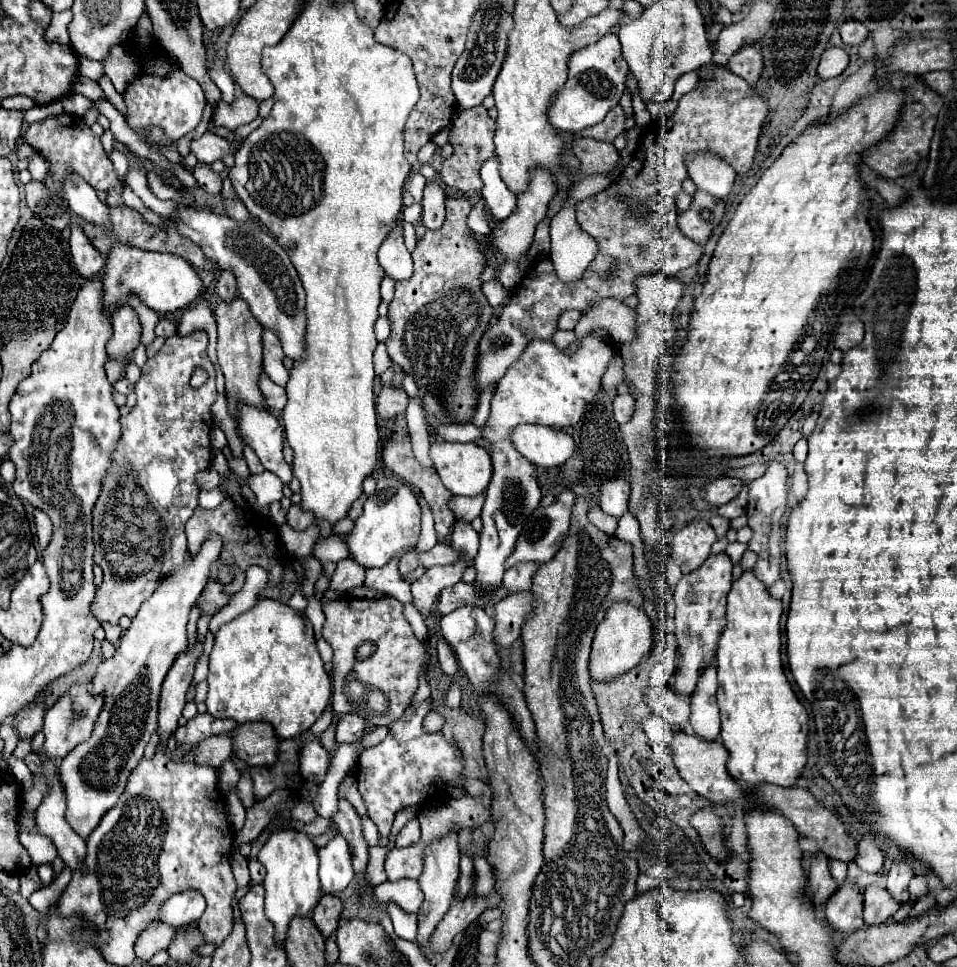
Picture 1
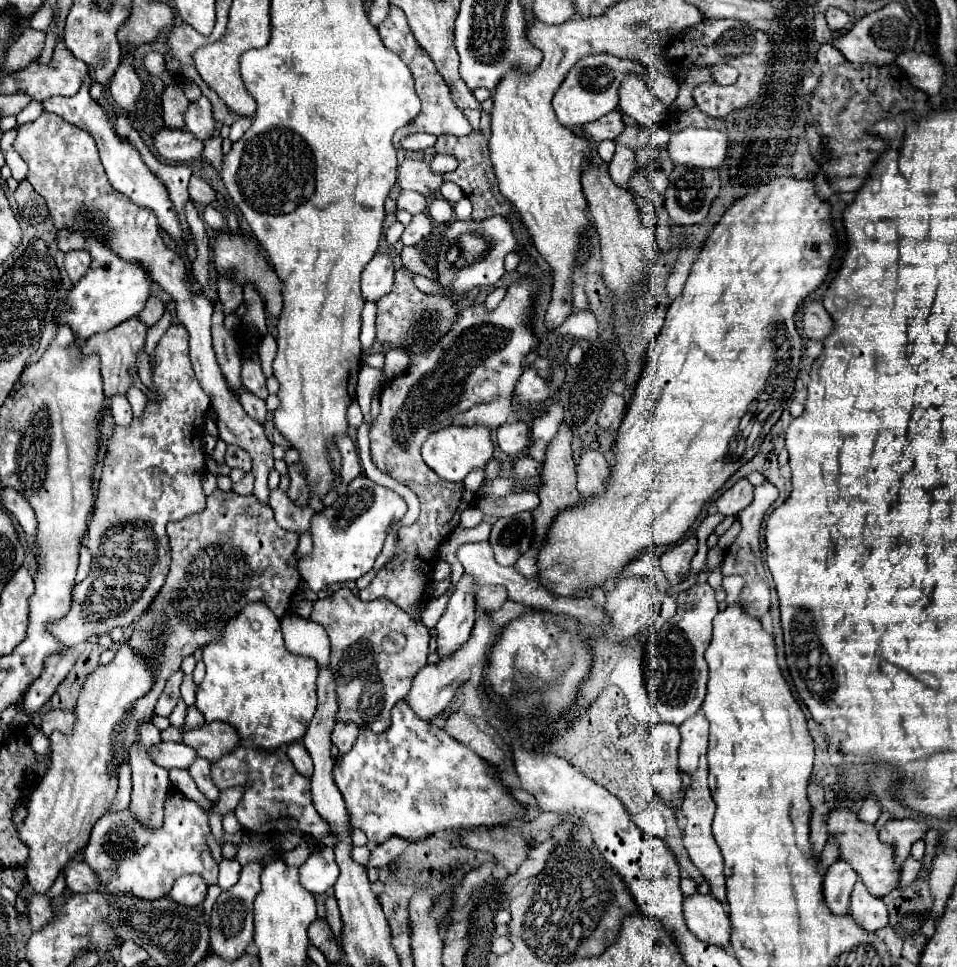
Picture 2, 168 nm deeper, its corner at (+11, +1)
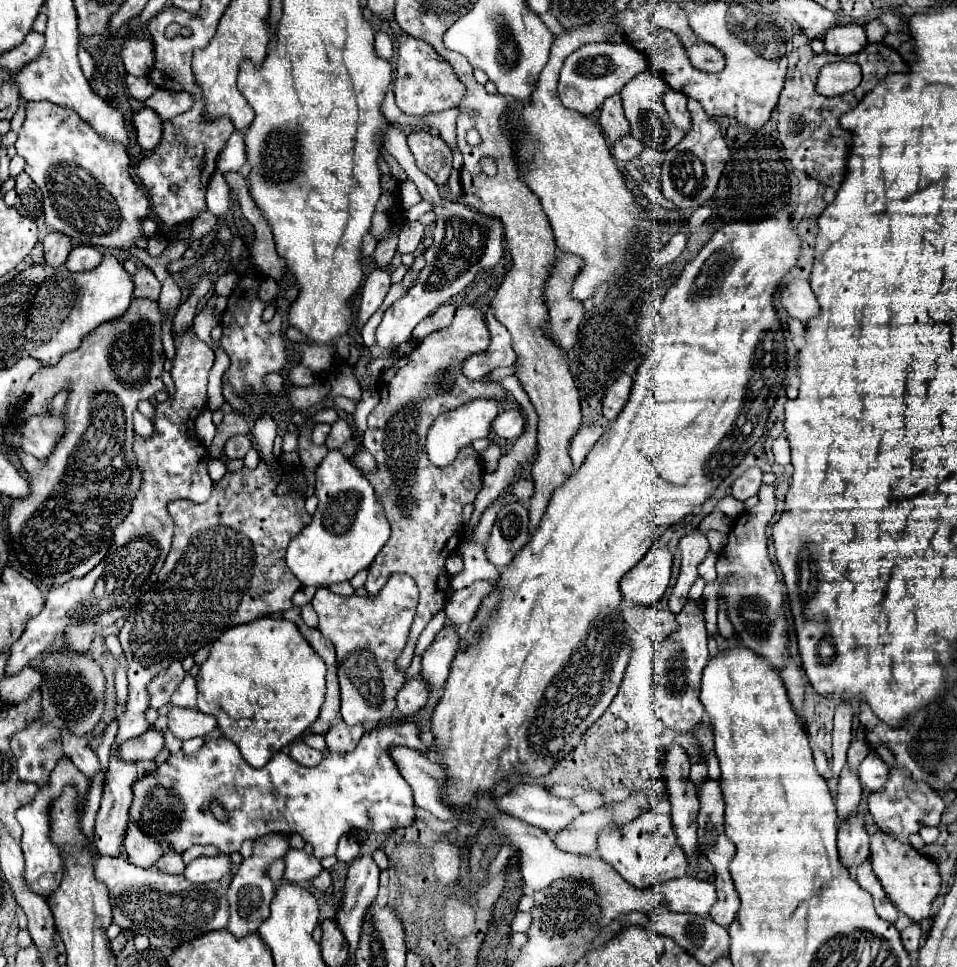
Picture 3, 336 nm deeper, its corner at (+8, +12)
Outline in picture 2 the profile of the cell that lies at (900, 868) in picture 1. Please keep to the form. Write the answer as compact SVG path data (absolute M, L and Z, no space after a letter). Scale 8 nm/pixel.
M889 820L881 830L879 830L879 840L883 844L889 844L895 852L895 864L903 868L905 860L909 858L911 846L915 840L923 838L927 826L917 822L917 820Z

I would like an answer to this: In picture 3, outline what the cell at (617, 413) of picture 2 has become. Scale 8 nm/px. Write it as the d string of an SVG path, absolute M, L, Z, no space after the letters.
M622 375L618 377L618 381L608 389L606 393L606 399L604 399L604 417L608 421L616 419L618 413L622 411L622 407L626 405L628 401L628 395L630 395L630 389L632 389L632 377L630 375Z

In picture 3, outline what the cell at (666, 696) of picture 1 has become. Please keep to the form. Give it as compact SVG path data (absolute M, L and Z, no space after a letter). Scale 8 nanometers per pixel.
M674 745L666 755L662 771L666 773L666 787L670 791L676 843L688 855L688 859L696 859L700 855L696 837L696 815L700 801L696 785L690 781L690 757L682 747Z

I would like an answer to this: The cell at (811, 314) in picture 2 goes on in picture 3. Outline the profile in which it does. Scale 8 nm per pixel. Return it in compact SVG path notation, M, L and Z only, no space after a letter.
M806 279L788 281L778 289L778 295L788 315L800 321L806 321L806 317L814 317L814 313L818 313L818 301Z

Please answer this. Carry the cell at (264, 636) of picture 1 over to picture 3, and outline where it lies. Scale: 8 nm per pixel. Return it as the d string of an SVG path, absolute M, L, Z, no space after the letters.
M260 617L250 625L236 625L218 637L210 649L210 657L196 675L198 701L196 709L212 715L226 739L230 739L252 767L264 767L284 745L296 741L320 715L324 697L324 661L306 645L296 625L280 617Z

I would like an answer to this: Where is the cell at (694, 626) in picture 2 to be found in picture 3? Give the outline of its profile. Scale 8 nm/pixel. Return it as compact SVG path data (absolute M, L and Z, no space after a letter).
M686 603L682 613L676 615L676 621L678 621L678 631L672 633L662 643L662 649L654 665L656 675L660 677L660 687L654 699L654 711L664 721L666 727L678 733L688 733L702 721L702 715L704 715L704 705L700 703L700 697L698 697L698 685L702 681L702 671L710 661L708 631L704 627L704 613L694 603Z

